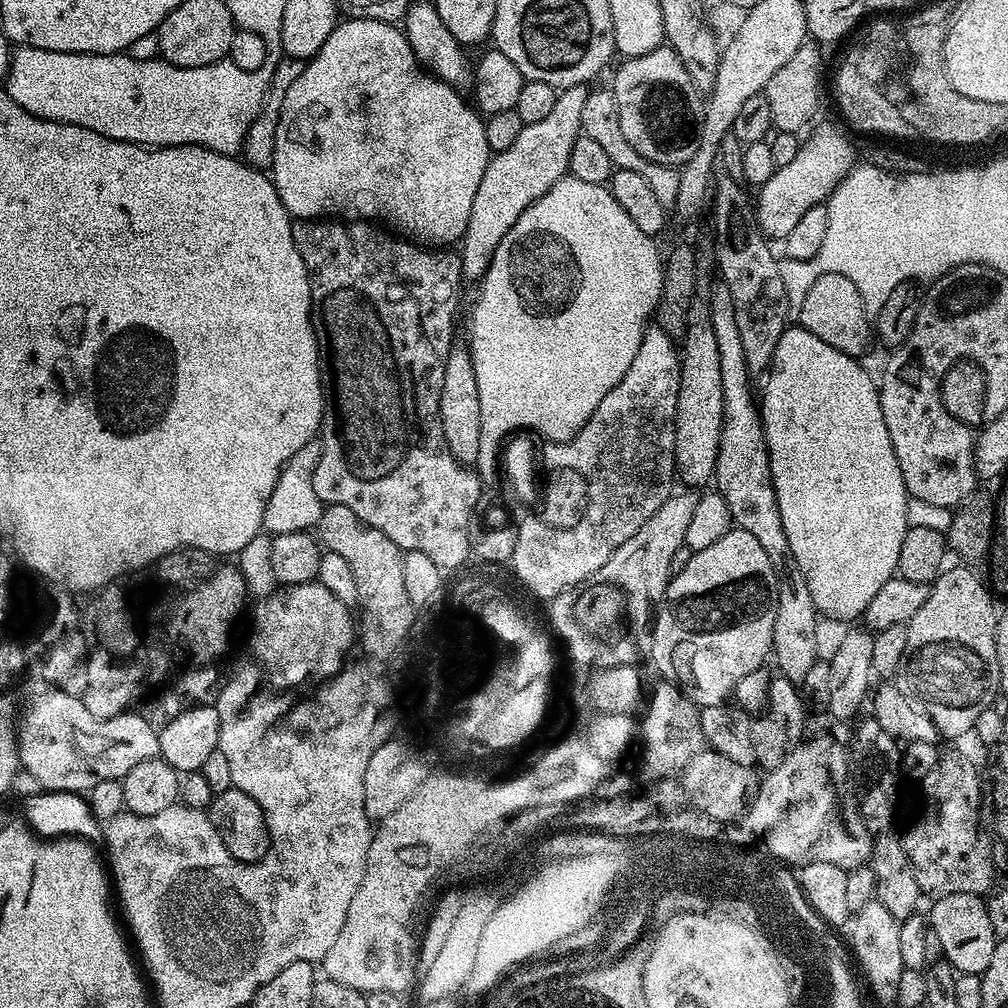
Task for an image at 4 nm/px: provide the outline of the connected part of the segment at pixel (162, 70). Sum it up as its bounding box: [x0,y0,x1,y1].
[6,46,273,156]

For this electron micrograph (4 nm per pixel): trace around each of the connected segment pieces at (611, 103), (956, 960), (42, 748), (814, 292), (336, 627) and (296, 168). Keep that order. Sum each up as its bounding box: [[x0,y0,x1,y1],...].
[[580,86,680,210],[926,894,998,976],[18,678,160,794],[798,272,874,357],[251,582,354,690],[270,19,490,250]]

